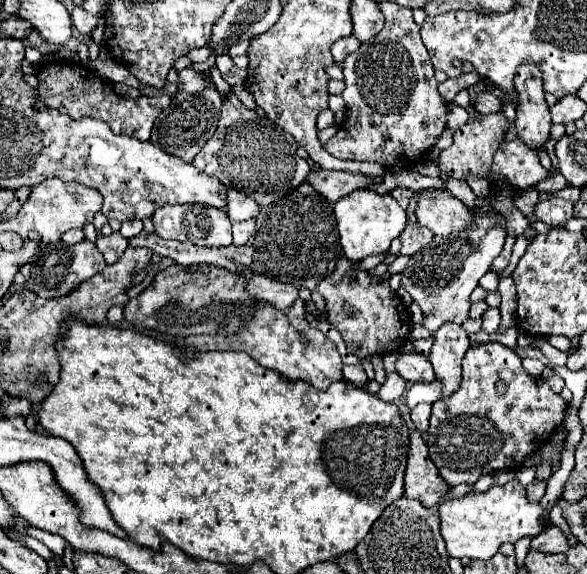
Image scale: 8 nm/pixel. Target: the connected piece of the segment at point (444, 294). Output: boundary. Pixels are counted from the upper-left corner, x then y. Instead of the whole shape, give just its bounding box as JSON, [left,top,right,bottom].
[401,213,507,333]

